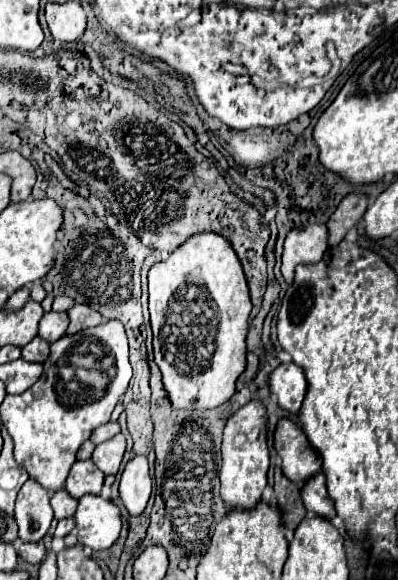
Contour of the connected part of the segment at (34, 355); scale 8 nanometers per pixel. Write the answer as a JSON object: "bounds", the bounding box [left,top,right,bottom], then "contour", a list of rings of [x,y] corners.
{"bounds":[21,337,49,363],"contour":[[[35,337],[21,351],[23,351],[23,359],[25,361],[45,363],[45,359],[49,357],[49,343],[45,339],[41,339],[41,337]]]}

